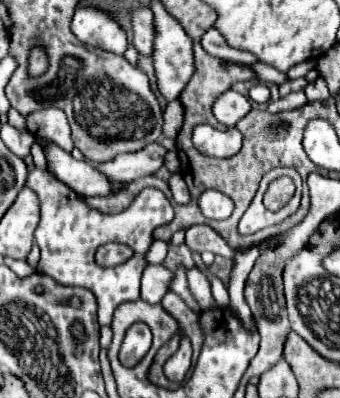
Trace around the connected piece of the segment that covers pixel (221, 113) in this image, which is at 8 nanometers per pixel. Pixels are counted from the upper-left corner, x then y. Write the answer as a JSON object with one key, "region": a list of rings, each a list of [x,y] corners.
{"region":[[[226,90],[214,104],[214,116],[226,126],[234,126],[244,114],[250,112],[250,100],[236,90]]]}

